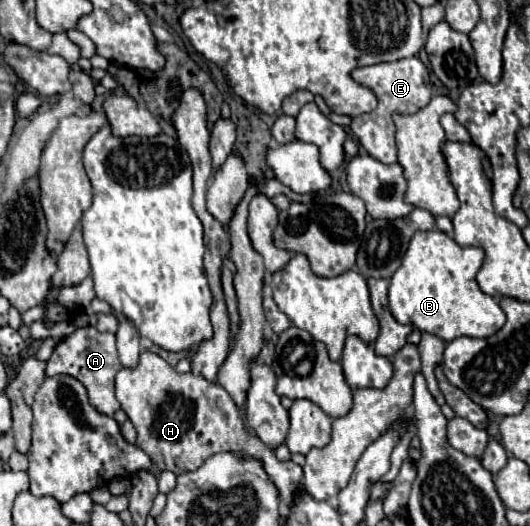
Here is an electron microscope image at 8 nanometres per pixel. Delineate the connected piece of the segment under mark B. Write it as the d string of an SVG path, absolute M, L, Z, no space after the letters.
M439 229L417 231L409 243L401 267L393 273L389 285L389 309L399 323L417 327L443 341L457 337L485 339L505 325L505 313L499 303L483 293L475 281L485 251L481 247L461 247Z

